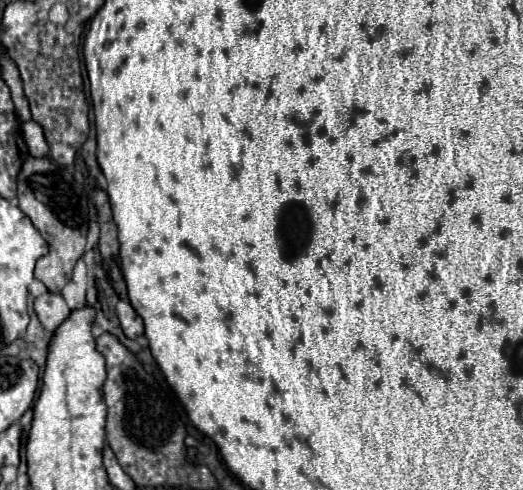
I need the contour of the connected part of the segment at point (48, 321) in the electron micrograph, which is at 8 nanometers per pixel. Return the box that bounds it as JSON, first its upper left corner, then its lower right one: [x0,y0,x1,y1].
[35,293,71,333]

